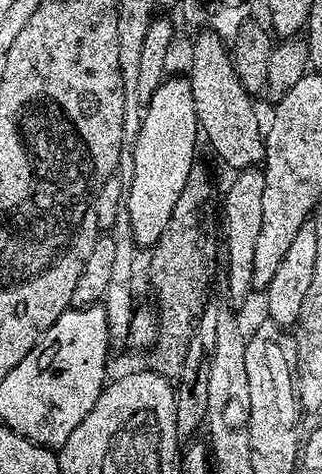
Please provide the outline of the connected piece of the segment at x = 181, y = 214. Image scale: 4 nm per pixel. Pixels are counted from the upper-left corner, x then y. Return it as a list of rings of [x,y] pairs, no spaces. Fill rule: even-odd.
[[[203,162],[193,163],[190,177],[186,177],[186,186],[178,197],[178,205],[174,205],[174,213],[170,213],[170,221],[166,221],[166,229],[162,229],[162,237],[151,248],[152,264],[148,267],[148,275],[152,278],[152,287],[160,298],[158,314],[160,317],[160,338],[147,352],[147,370],[175,380],[182,373],[182,361],[186,361],[186,349],[190,345],[190,337],[194,337],[194,329],[198,319],[202,317],[204,307],[210,302],[208,290],[212,287],[212,278],[216,275],[216,239],[218,243],[218,195],[212,192],[208,184],[208,175],[204,172]]]

